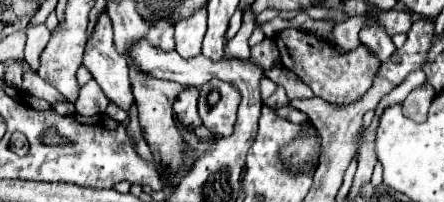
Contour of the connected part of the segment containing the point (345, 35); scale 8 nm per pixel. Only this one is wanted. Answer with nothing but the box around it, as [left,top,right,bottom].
[329,16,367,52]

